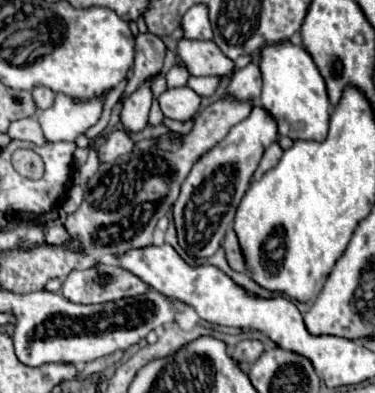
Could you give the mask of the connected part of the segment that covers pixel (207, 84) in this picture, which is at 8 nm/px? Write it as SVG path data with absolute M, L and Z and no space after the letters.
M189 77L187 86L193 89L201 97L211 96L219 86L221 78L219 77Z

